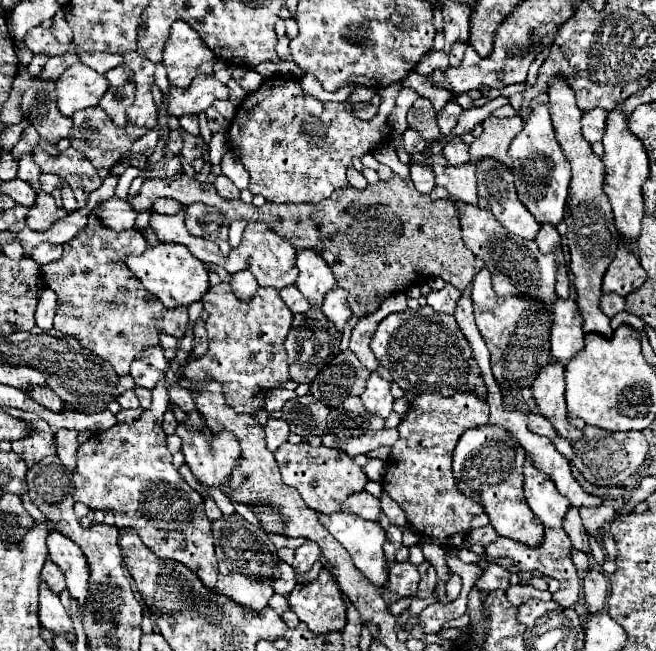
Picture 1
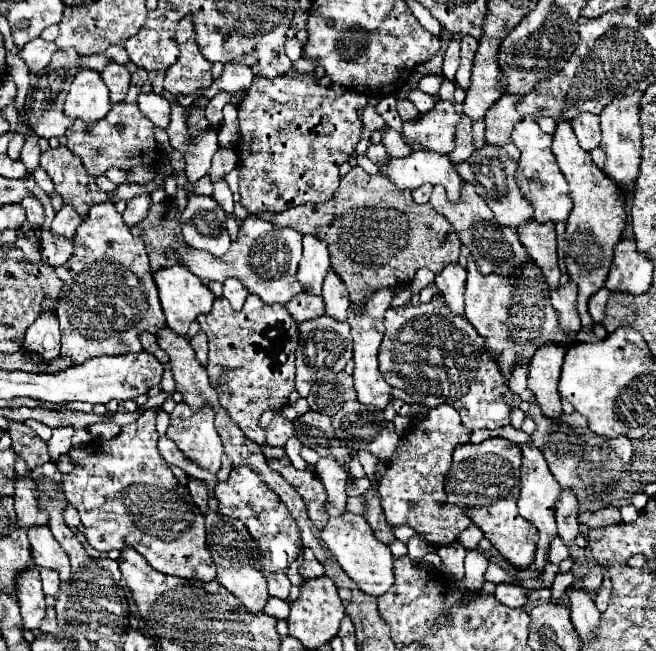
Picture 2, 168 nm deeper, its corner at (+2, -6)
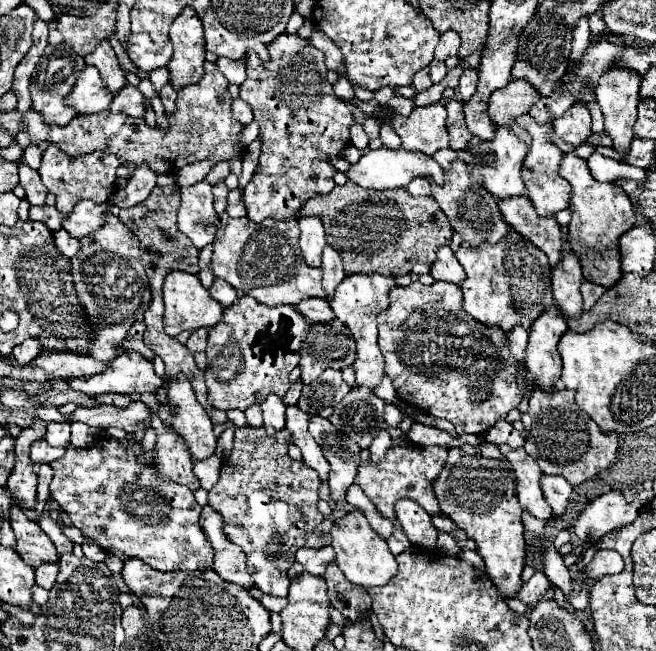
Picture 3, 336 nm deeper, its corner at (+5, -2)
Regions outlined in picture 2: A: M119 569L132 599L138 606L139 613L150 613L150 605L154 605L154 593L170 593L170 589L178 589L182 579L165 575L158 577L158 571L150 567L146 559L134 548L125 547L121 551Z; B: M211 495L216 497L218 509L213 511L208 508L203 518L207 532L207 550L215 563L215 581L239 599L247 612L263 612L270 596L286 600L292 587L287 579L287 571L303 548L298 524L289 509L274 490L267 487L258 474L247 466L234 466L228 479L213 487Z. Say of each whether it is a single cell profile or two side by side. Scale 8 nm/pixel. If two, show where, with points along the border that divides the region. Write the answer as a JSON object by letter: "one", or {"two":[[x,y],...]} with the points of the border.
{"A":"one","B":{"two":[[217,509],[222,514],[237,518],[251,536],[259,553],[257,568],[271,595]]}}

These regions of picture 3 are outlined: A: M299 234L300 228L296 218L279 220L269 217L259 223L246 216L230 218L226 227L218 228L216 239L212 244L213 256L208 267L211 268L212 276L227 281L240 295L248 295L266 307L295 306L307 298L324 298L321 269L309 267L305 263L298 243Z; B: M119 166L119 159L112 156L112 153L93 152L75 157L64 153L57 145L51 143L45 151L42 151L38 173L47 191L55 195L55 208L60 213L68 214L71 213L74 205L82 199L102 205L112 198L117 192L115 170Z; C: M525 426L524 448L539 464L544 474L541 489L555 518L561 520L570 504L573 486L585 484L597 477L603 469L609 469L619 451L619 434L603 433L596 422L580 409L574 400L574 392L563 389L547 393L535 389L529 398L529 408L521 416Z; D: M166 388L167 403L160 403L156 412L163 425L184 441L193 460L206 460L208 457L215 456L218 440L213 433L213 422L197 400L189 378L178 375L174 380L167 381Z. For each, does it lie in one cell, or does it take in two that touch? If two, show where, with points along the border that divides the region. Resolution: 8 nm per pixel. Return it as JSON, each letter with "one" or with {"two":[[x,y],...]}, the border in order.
{"A":"one","B":"one","C":{"two":[[544,476],[560,475],[572,486]]},"D":"one"}

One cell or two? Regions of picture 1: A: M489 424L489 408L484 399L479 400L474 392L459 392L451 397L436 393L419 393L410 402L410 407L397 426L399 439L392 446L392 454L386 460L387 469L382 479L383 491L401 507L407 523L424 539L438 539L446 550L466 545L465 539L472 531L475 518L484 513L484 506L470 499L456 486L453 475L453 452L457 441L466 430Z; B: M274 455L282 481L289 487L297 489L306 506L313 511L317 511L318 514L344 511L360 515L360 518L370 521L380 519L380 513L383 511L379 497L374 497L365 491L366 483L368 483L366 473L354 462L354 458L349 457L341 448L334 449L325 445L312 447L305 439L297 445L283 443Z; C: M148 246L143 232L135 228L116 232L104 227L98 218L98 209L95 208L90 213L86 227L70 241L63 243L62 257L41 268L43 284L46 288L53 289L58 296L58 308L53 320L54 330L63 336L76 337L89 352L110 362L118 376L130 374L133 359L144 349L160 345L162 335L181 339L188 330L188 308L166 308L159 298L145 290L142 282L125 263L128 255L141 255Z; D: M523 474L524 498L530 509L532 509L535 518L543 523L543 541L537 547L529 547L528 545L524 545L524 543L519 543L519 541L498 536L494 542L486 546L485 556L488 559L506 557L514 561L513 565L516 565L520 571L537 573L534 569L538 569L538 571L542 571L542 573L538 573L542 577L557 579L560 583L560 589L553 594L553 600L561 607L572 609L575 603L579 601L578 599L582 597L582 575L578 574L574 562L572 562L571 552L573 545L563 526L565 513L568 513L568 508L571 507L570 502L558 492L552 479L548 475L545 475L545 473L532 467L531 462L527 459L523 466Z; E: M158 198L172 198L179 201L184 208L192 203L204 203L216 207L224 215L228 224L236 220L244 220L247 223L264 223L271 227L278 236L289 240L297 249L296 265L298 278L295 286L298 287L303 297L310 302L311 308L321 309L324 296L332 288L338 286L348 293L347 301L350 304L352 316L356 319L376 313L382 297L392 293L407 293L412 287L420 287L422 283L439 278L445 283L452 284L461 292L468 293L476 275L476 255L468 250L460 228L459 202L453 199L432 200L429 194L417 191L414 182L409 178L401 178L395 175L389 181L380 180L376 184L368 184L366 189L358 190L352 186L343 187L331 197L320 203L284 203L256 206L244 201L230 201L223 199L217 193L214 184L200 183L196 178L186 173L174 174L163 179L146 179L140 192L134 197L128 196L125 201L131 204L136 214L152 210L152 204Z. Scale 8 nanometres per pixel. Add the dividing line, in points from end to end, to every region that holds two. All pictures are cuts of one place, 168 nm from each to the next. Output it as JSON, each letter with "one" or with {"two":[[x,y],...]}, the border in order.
{"A":"one","B":{"two":[[364,490],[350,494],[343,501],[340,507],[341,510]]},"C":"one","D":"one","E":{"two":[[297,252],[307,248],[313,249],[330,269],[336,285]]}}

